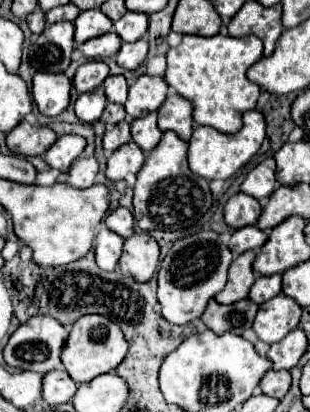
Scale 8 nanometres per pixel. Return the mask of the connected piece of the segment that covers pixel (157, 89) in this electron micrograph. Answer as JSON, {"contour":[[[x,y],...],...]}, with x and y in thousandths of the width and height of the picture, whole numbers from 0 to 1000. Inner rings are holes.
{"contour":[[[455,182],[423,211],[416,211],[416,235],[403,250],[403,269],[416,284],[442,289],[468,274],[506,269],[539,231],[539,201],[526,187],[487,187],[487,182]]]}

